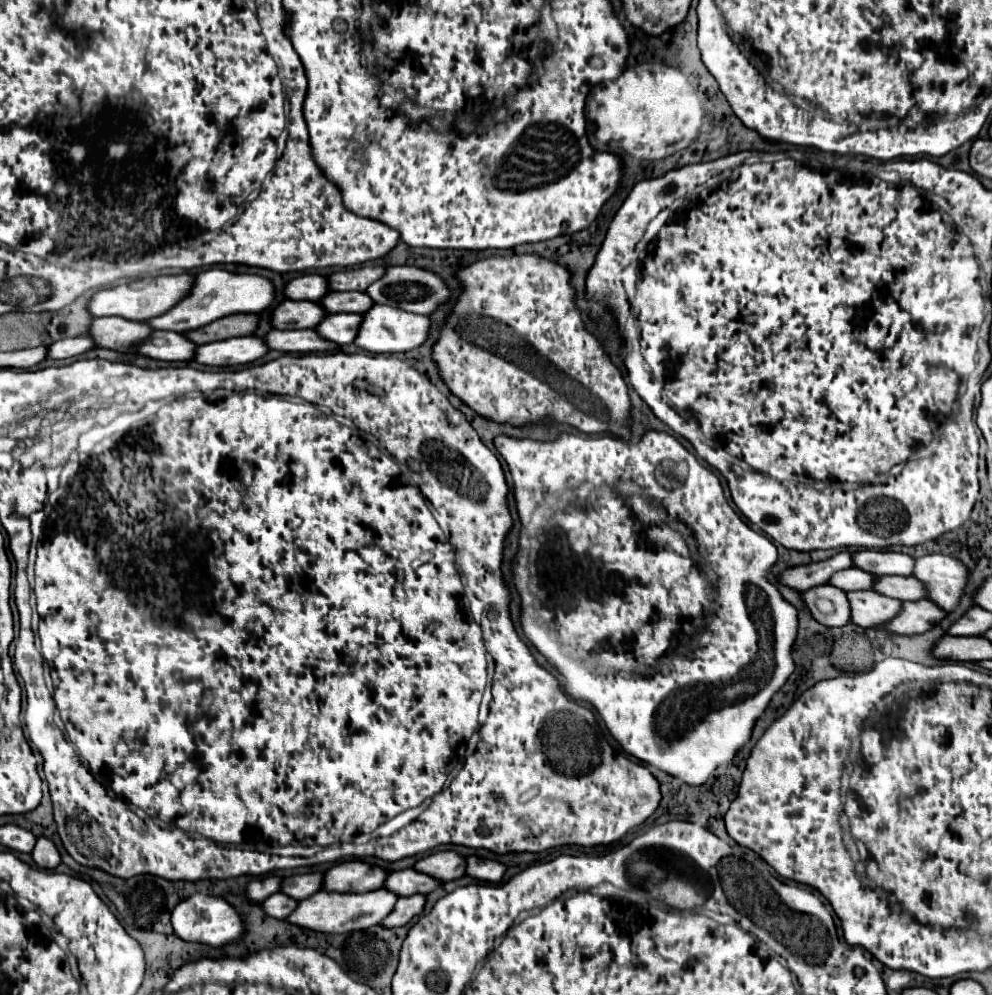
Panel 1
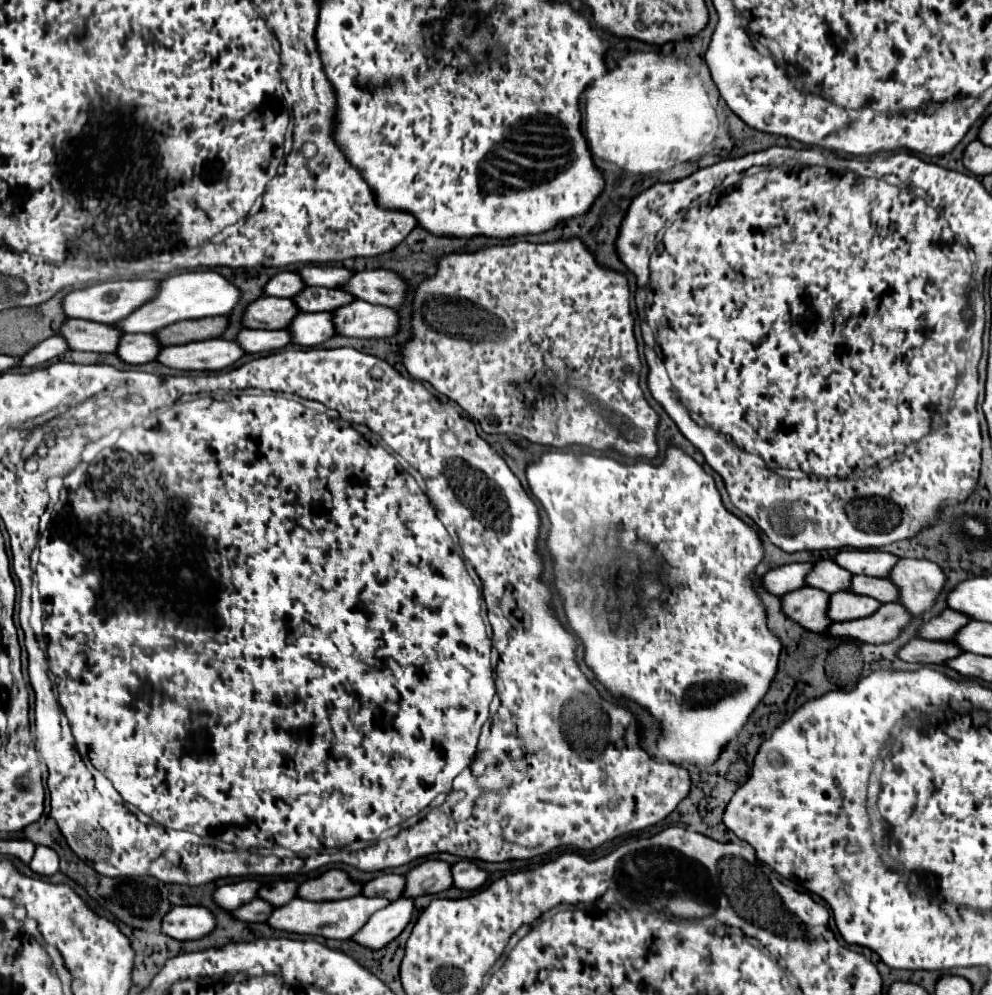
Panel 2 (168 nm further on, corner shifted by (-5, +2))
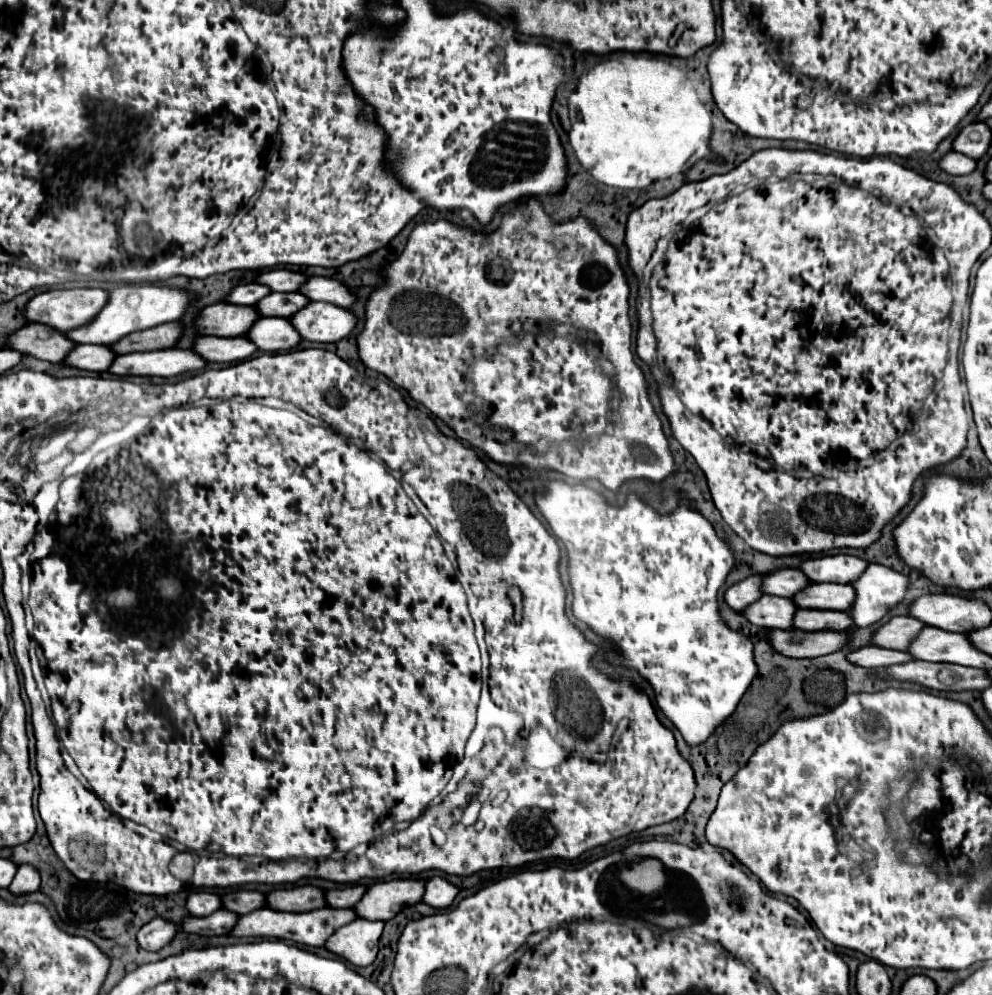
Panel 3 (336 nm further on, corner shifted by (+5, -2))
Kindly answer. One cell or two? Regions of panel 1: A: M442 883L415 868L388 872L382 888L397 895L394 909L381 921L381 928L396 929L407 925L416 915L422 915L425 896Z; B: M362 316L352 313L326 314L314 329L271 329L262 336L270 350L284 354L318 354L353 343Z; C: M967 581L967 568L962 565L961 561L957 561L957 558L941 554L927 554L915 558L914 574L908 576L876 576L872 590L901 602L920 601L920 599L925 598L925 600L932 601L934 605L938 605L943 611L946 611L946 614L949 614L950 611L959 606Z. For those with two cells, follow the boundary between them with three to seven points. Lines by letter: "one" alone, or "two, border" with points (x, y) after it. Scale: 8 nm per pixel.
A: two, border (424, 896), (421, 893), (415, 893), (398, 898)
B: two, border (314, 328), (323, 338), (337, 346)
C: two, border (912, 576), (915, 576), (921, 582), (925, 590), (924, 597)

